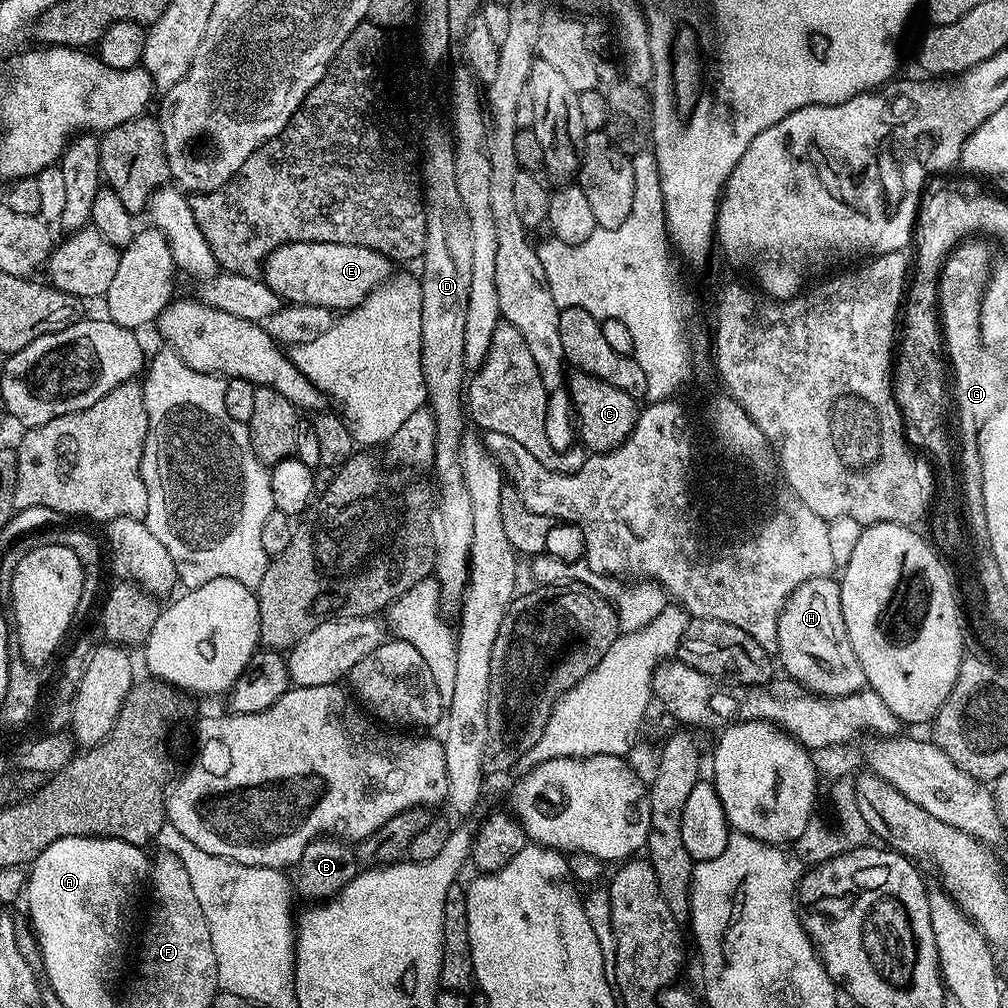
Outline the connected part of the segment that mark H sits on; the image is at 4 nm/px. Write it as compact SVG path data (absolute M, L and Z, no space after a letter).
M816 576L813 580L802 582L788 595L788 601L778 618L778 642L776 643L778 664L785 668L787 679L795 680L810 694L820 698L839 698L855 692L865 691L868 679L854 654L846 622L842 618L842 598L840 586L835 579L827 576Z

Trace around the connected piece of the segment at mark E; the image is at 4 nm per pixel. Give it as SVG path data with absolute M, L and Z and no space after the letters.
M294 242L280 244L264 260L262 279L278 294L281 301L289 304L322 306L332 309L333 313L343 314L349 308L357 308L375 290L393 279L393 261L366 246L350 246L338 242Z

